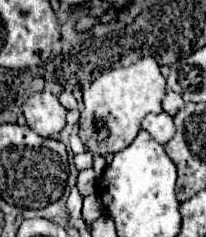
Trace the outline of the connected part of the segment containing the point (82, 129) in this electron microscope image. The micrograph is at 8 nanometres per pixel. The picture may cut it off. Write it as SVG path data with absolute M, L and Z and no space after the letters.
M143 57L135 65L103 71L87 93L83 93L85 109L79 119L79 137L83 145L97 155L113 155L129 147L141 129L141 121L149 113L161 113L161 101L167 83L153 57Z

